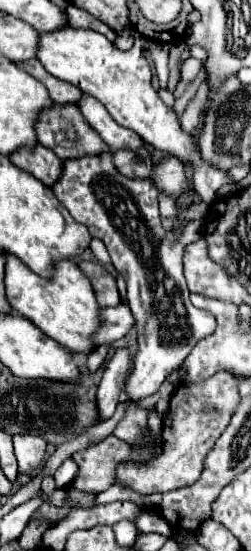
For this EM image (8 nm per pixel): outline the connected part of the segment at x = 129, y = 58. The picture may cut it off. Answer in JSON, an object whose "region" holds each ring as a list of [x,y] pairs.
{"region":[[[67,25],[63,29],[57,29],[55,33],[41,35],[37,59],[53,77],[59,77],[61,81],[79,87],[85,95],[95,97],[121,127],[135,131],[145,143],[178,158],[183,164],[191,164],[195,191],[205,203],[211,205],[217,191],[223,185],[233,183],[233,179],[227,175],[225,169],[219,169],[203,160],[191,134],[181,129],[175,111],[159,99],[157,91],[151,85],[153,73],[149,61],[143,55],[143,43],[145,37],[137,33],[135,45],[129,51],[121,51],[97,31],[75,29]]]}

